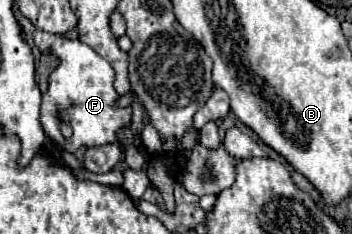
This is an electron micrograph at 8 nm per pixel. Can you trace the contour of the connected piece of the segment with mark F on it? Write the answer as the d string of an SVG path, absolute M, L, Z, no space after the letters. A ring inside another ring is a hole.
M38 30L34 34L34 44L40 48L40 52L52 52L60 60L60 64L50 72L48 92L42 96L40 122L44 126L44 132L50 136L50 140L58 148L64 148L68 152L76 152L80 146L90 148L90 146L104 146L104 144L116 142L116 130L130 122L132 110L130 106L128 108L116 106L118 94L114 90L112 66L80 40L70 40L64 36ZM58 114L62 114L64 120L70 122L74 130L70 140L66 140L60 132L60 124L56 118Z

